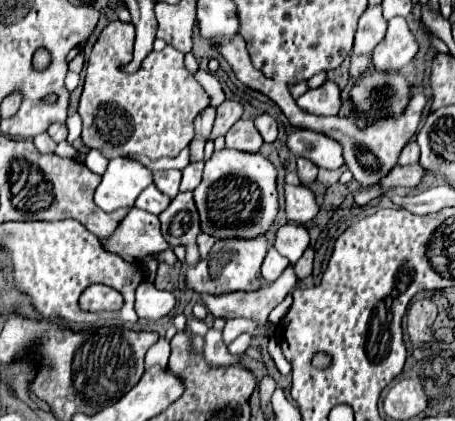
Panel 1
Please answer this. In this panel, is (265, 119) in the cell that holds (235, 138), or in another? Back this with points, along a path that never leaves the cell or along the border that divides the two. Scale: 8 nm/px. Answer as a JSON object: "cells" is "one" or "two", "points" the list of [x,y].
{"cells":"two","points":[[254,119],[254,125],[257,127],[259,134],[262,136],[264,143]]}

